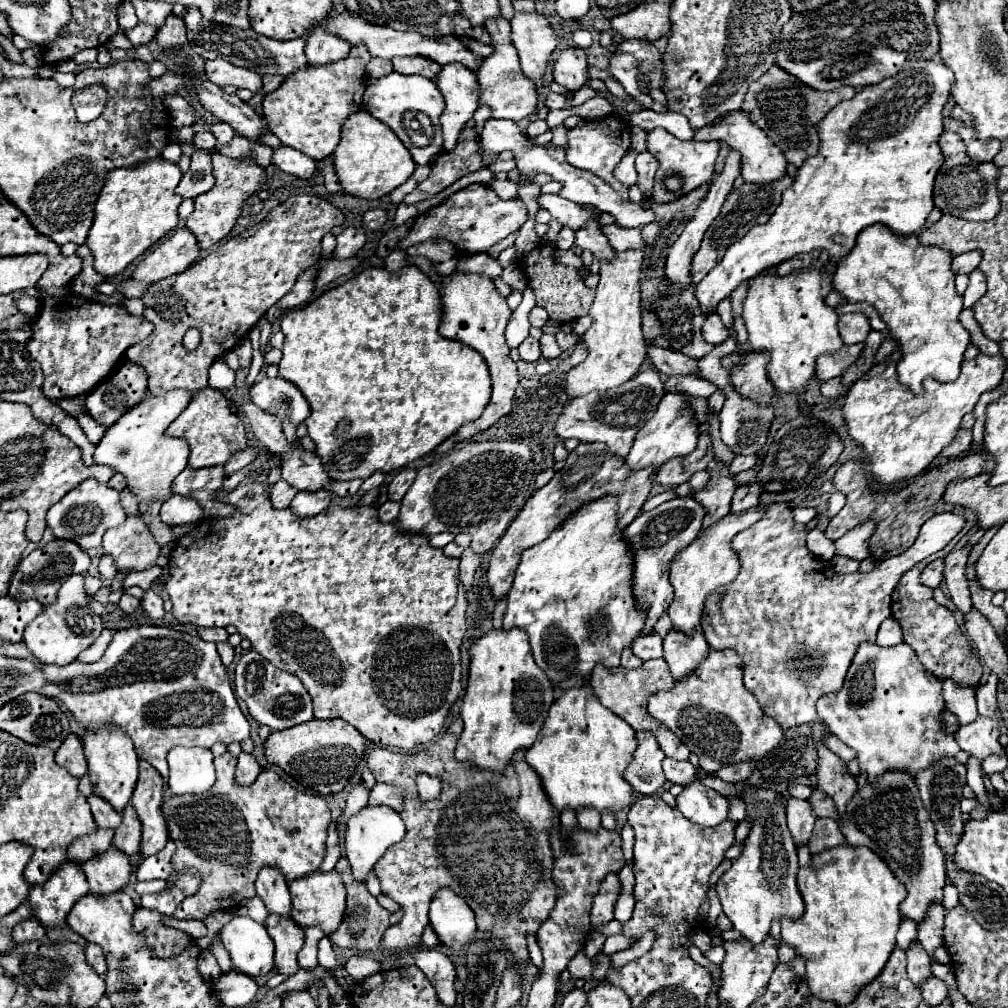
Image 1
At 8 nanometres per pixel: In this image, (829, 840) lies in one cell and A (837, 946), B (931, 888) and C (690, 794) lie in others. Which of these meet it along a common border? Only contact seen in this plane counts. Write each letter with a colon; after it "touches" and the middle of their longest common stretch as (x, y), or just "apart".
A: touches (828, 848)
B: touches (838, 825)
C: apart

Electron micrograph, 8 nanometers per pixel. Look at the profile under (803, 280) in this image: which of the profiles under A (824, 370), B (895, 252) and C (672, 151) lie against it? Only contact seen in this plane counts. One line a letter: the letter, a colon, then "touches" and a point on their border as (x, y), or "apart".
A: touches (825, 352)
B: touches (831, 282)
C: apart

